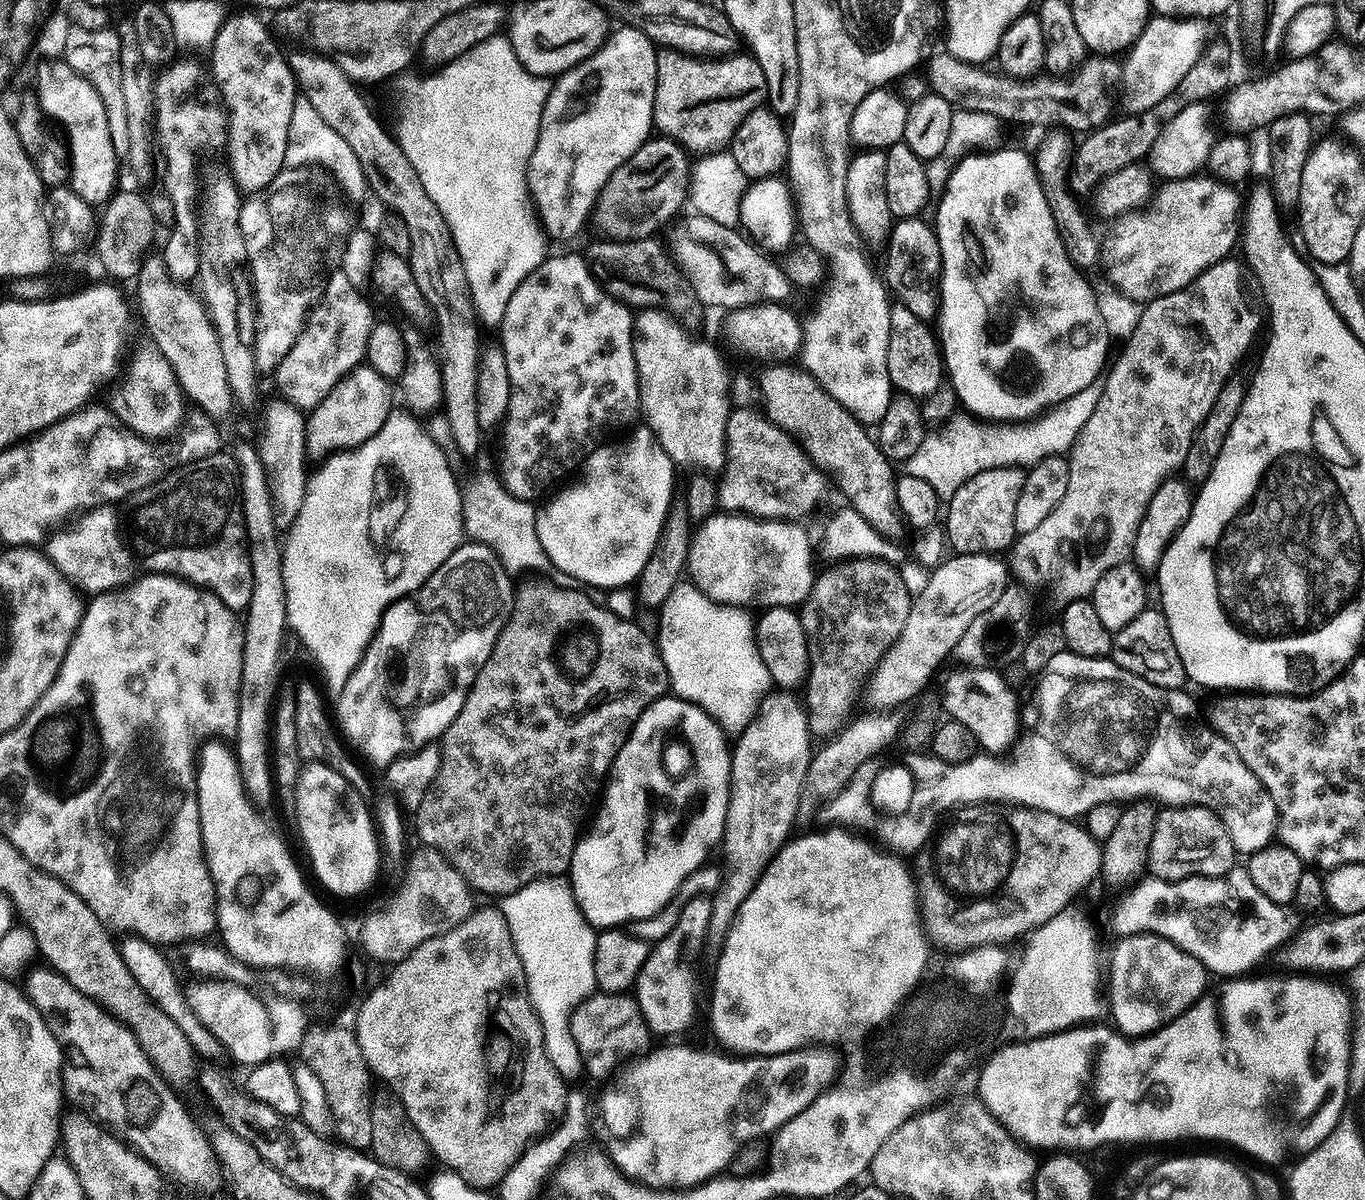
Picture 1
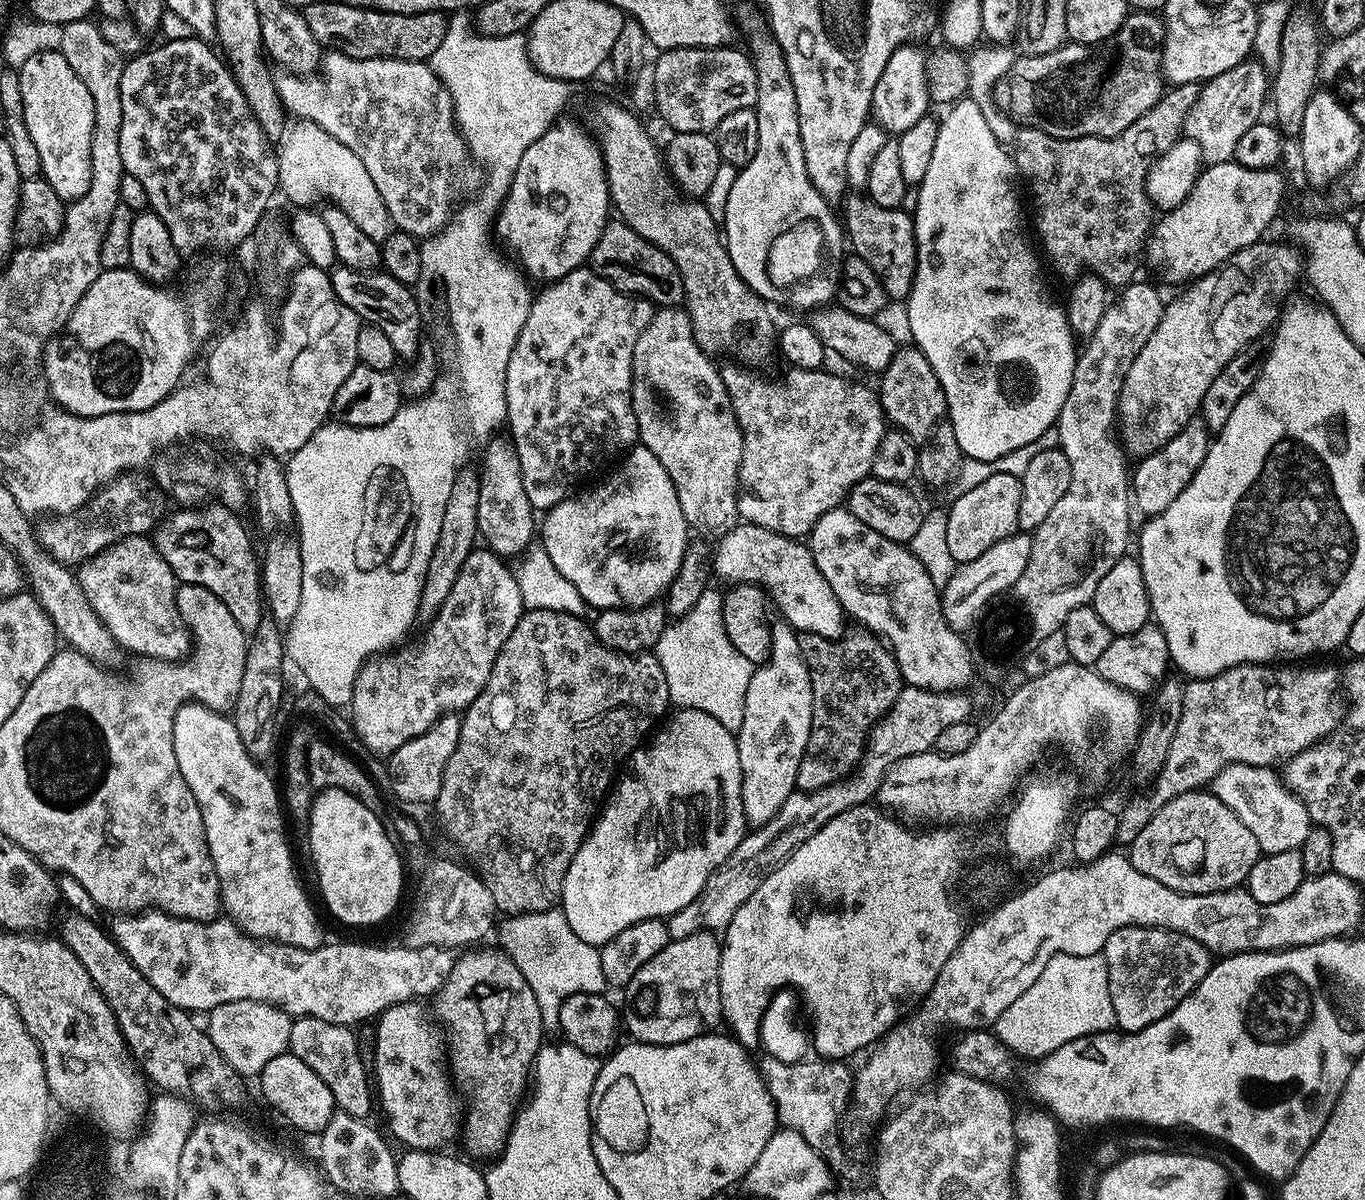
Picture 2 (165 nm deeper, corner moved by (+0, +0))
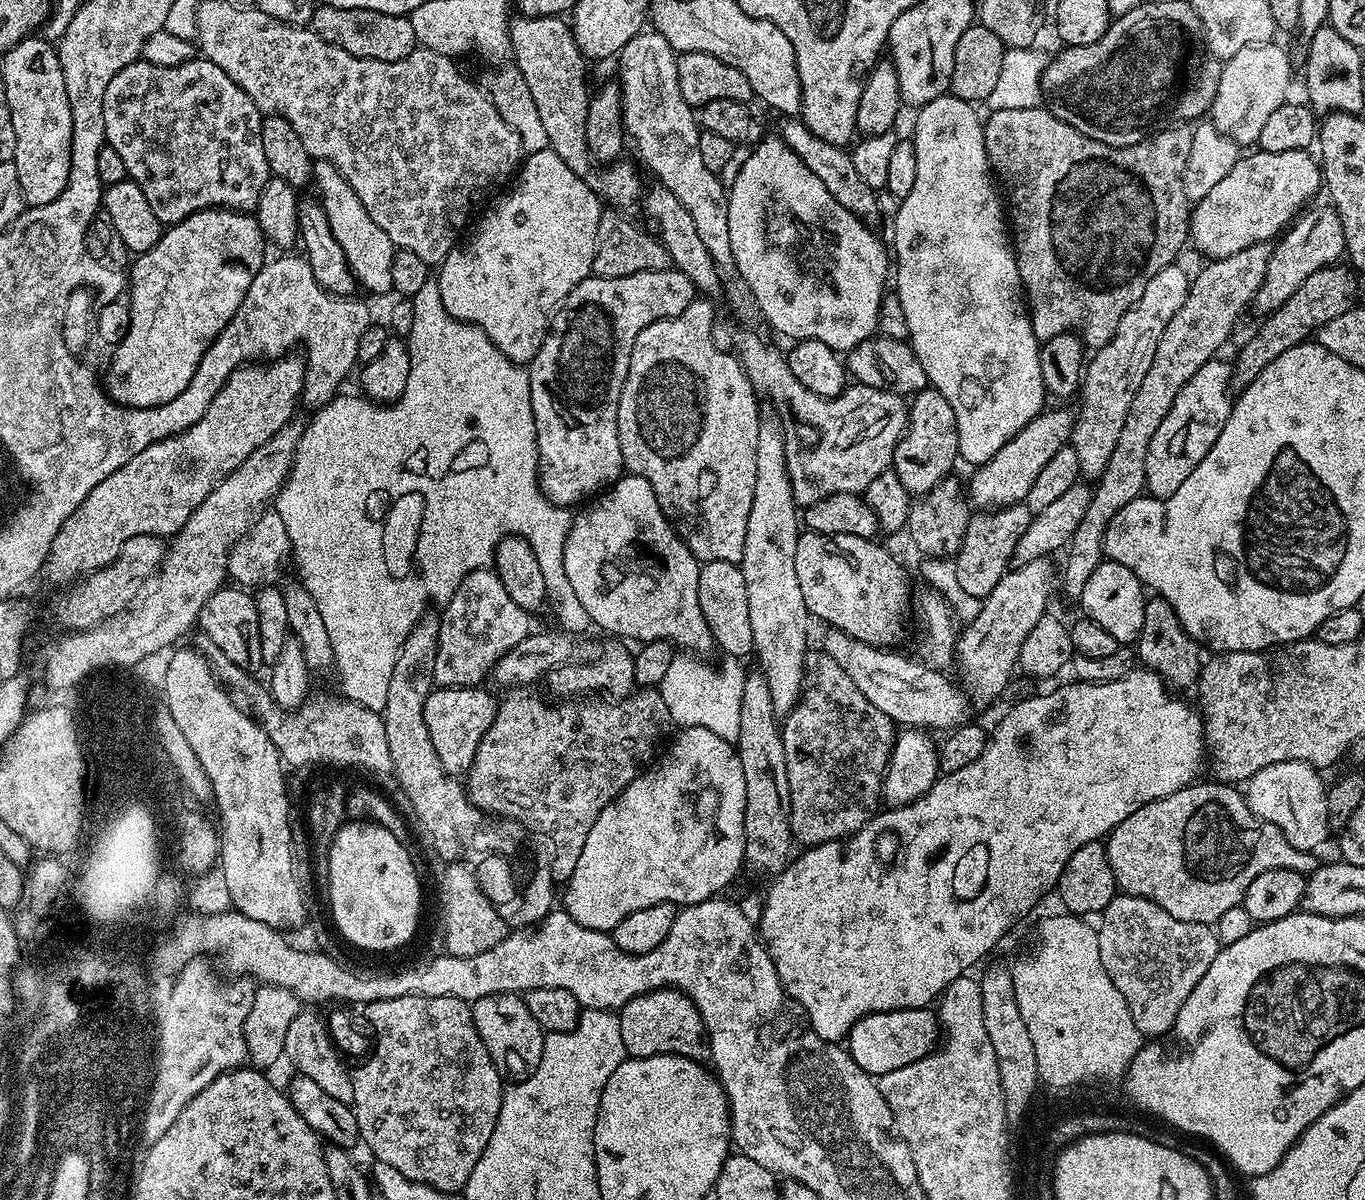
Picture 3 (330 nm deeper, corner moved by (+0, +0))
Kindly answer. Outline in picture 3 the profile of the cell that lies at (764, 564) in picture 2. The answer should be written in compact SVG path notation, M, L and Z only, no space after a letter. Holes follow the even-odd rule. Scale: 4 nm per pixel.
M829 627L824 636L823 651L827 652L846 674L850 674L850 682L866 694L866 698L882 714L892 719L897 726L911 726L914 728L933 730L944 728L951 730L963 723L964 716L970 709L970 700L959 687L956 688L947 680L943 671L929 668L919 659L911 660L896 650L881 650L877 645L867 644L861 640L854 640L839 629Z

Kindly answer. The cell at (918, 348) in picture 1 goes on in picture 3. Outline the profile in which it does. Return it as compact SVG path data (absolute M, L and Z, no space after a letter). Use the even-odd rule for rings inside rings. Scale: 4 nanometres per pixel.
M923 388L908 404L907 431L894 450L891 471L902 478L902 486L913 497L919 498L946 479L951 473L948 471L958 463L959 455L958 430L950 402L942 398L937 388Z

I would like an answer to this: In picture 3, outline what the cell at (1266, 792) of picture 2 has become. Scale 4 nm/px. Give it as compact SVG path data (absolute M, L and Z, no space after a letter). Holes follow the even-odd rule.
M1291 760L1290 762L1274 762L1262 770L1258 770L1246 782L1246 799L1250 810L1259 820L1270 822L1286 834L1286 842L1303 852L1315 853L1316 848L1320 848L1327 842L1330 836L1330 829L1327 822L1327 794L1326 784L1320 781L1321 773L1312 765L1301 760Z

